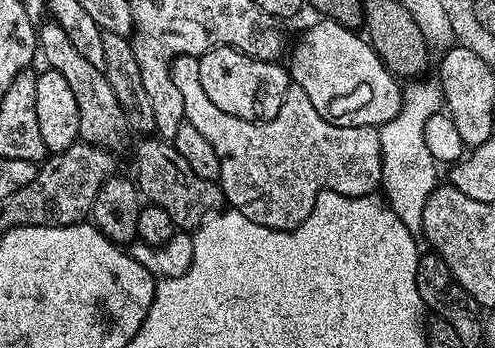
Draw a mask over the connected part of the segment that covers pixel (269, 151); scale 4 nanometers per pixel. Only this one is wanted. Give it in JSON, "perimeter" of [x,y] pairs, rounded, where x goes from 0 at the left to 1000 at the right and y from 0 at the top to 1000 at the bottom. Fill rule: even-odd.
{"perimeter":[[[352,164],[341,201],[362,273],[370,273],[374,345],[418,397],[418,411],[434,422],[434,445],[442,445],[442,529],[453,575],[461,586],[465,578],[471,586],[465,592],[477,609],[499,618],[499,629],[531,652],[582,664],[598,658],[616,632],[636,595],[636,572],[655,543],[703,566],[741,566],[764,552],[770,526],[770,425],[756,362],[685,365],[661,353],[661,342],[653,342],[644,319],[628,307],[628,284],[620,284],[620,273],[596,241],[586,241],[572,307],[564,307],[564,330],[556,330],[556,342],[525,353],[493,348],[475,330],[459,330],[459,319],[442,319],[442,307],[418,284],[418,261],[410,261],[410,239],[402,227],[398,164]]]}

